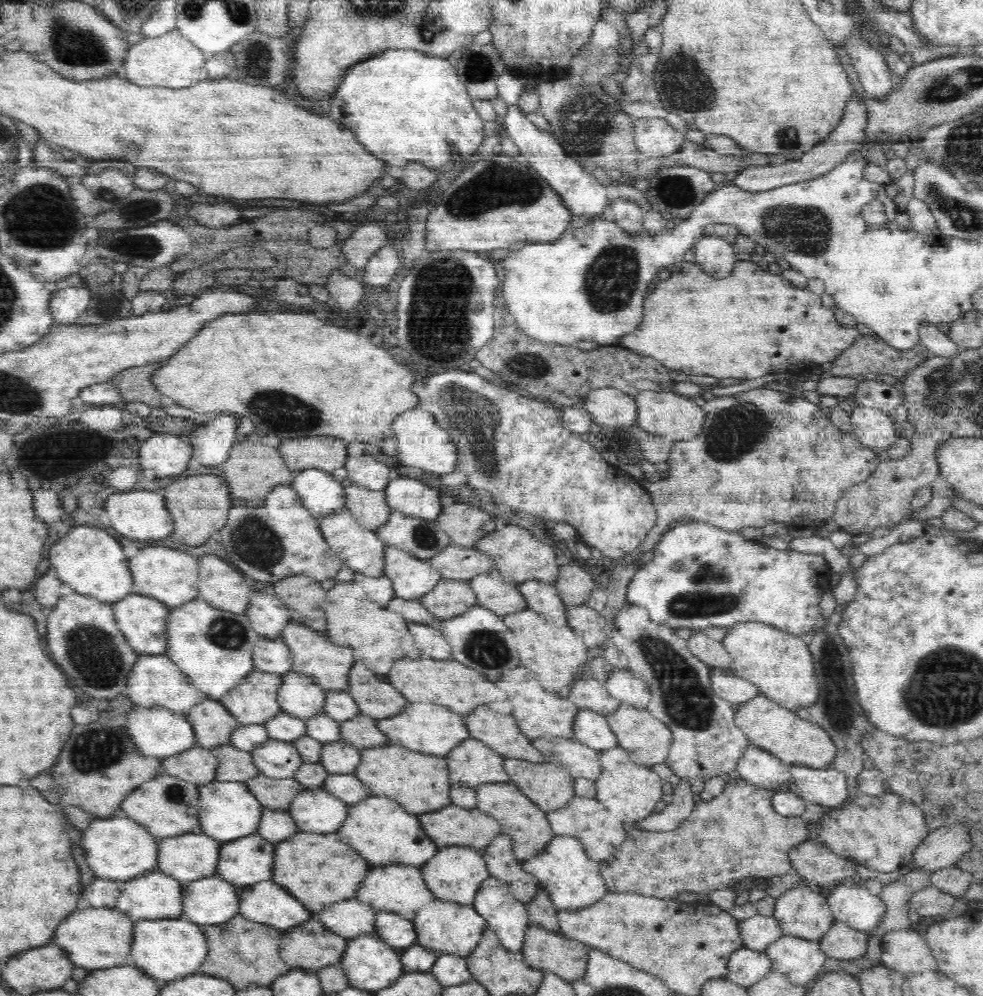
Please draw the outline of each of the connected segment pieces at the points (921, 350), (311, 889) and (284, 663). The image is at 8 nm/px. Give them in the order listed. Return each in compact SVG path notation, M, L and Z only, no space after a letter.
M860 334L854 340L852 346L848 346L836 360L832 361L832 368L828 374L861 379L864 374L870 372L870 374L876 373L881 376L895 377L900 381L914 367L920 365L930 357L931 352L922 344L914 346L910 350L896 350L889 344L886 344L879 336L872 338L868 335Z
M299 831L288 840L275 843L274 876L272 880L286 888L294 898L298 898L308 912L318 914L326 904L354 898L362 880L368 876L368 862L360 858L350 846L336 838L336 832L318 834Z
M279 636L274 639L262 638L253 650L253 667L262 672L282 674L291 671L293 656L289 646Z

